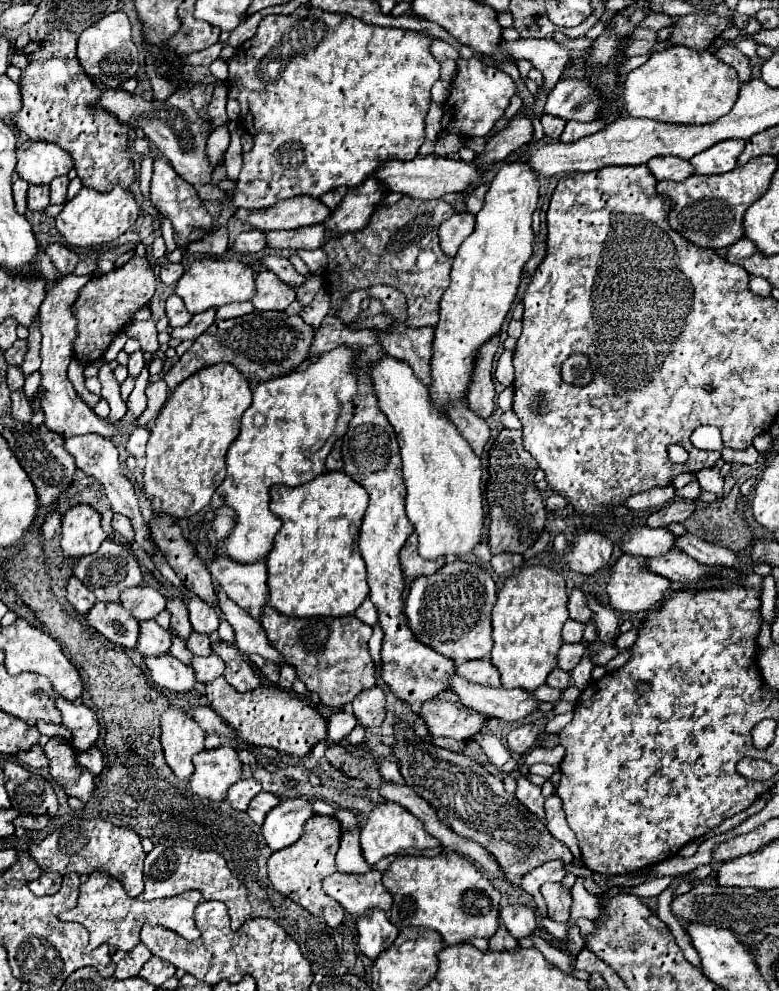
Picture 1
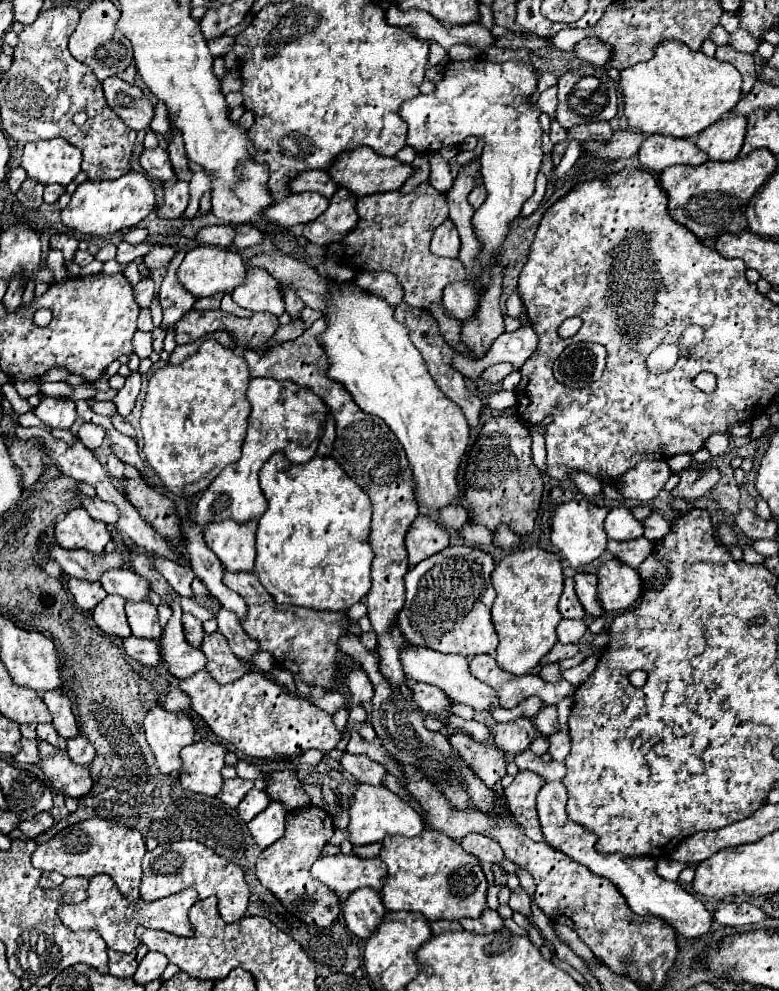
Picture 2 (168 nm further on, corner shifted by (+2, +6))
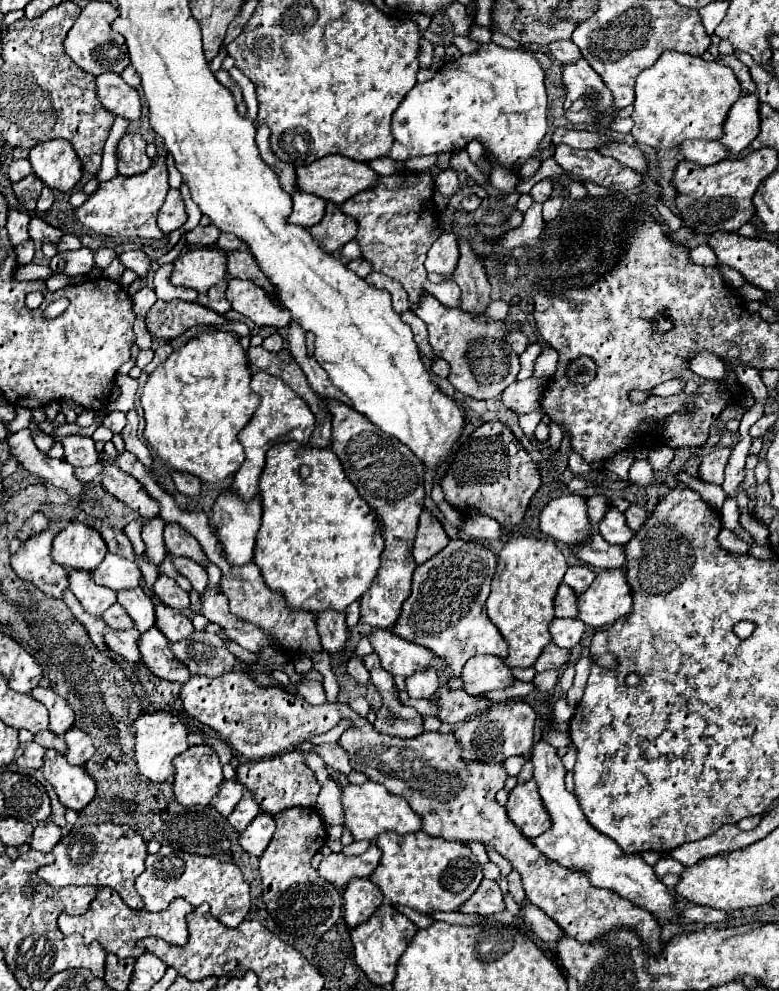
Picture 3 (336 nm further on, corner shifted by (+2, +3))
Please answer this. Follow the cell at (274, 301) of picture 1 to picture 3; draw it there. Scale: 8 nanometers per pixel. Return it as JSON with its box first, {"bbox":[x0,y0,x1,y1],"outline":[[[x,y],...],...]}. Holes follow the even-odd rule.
{"bbox":[226,279,290,329],"outline":[[[232,279],[228,283],[226,297],[234,311],[250,317],[256,325],[282,329],[290,323],[290,311],[282,307],[272,295],[268,295],[256,283],[244,279]]]}

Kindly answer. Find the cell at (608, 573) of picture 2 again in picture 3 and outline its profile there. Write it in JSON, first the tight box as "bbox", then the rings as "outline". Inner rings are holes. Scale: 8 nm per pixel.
{"bbox":[578,569,632,629],"outline":[[[606,569],[578,597],[578,619],[598,629],[632,611],[632,591],[624,569]]]}

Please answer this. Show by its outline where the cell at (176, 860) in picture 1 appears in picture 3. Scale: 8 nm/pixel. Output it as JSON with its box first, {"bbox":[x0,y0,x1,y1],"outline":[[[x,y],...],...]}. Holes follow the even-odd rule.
{"bbox":[136,847,250,927],"outline":[[[160,847],[158,853],[146,857],[146,871],[136,879],[136,891],[144,899],[148,911],[166,909],[176,897],[186,899],[194,907],[208,903],[212,915],[226,927],[238,927],[250,911],[250,887],[236,865],[184,851],[176,853],[170,847]]]}

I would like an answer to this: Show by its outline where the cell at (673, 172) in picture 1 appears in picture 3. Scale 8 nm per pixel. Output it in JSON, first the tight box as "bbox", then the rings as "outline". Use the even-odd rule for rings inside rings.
{"bbox":[678,139,728,165],"outline":[[[688,139],[680,143],[678,149],[684,159],[700,165],[714,165],[728,155],[728,151],[724,151],[724,147],[720,147],[718,141],[704,141],[704,139],[694,139],[694,141]]]}

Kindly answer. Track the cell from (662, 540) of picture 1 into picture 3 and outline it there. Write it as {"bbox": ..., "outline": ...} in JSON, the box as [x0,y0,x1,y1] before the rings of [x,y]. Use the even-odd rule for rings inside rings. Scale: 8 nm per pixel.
{"bbox":[598,507,634,545],"outline":[[[616,507],[608,509],[606,517],[598,525],[598,531],[612,545],[626,545],[634,537],[634,531],[628,527],[624,513],[620,513]]]}

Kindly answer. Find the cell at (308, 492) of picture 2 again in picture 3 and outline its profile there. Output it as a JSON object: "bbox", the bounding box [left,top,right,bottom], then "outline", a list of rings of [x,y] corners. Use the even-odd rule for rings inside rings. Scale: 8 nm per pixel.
{"bbox":[254,443,384,613],"outline":[[[282,443],[268,451],[266,467],[260,477],[262,499],[262,527],[256,537],[254,563],[260,567],[264,583],[284,595],[290,609],[302,609],[310,613],[318,611],[346,611],[348,605],[358,601],[372,585],[384,539],[378,519],[356,487],[346,479],[338,457],[332,449],[300,447],[298,443]]]}

